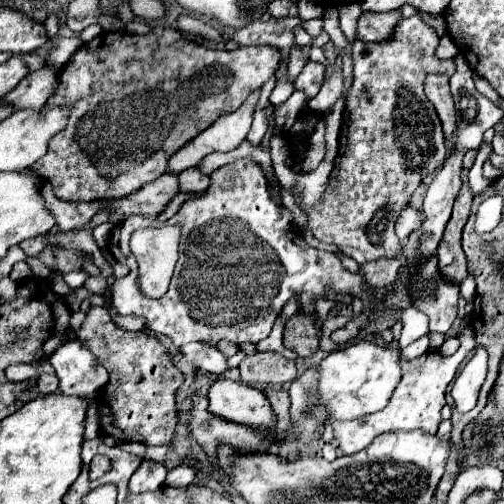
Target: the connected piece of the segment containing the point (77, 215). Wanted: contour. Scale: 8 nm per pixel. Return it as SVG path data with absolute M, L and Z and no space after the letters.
M45 184L43 198L47 206L51 206L51 212L57 216L57 226L61 232L77 232L91 224L93 216L103 208L105 200L91 200L91 202L63 202L57 196L53 196L51 184Z

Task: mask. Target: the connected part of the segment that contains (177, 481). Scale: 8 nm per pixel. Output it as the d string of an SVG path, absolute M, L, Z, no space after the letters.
M177 464L175 468L169 470L165 484L173 486L173 488L187 490L187 486L193 482L193 478L195 478L195 470L189 470L187 464Z

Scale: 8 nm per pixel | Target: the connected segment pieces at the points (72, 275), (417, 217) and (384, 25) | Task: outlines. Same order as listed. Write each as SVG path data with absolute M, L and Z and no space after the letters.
M69 272L69 274L65 276L65 282L67 282L69 288L79 288L79 286L85 284L87 278L89 278L87 272Z
M405 206L397 224L395 224L395 234L399 240L407 238L407 234L411 234L411 230L415 230L415 226L419 226L421 222L421 214L419 210L415 210L413 206Z
M397 10L385 14L363 12L357 20L357 38L363 42L385 42L387 38L391 38L391 30L399 18L401 16Z

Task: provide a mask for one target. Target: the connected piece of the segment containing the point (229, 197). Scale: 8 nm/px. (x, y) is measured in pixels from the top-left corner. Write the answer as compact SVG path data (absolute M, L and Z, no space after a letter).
M237 160L217 168L209 178L209 188L197 198L187 198L177 214L167 220L167 224L181 224L181 258L163 298L151 300L139 292L135 286L137 262L129 250L131 232L151 222L135 222L135 216L131 216L115 226L109 252L117 262L129 266L129 274L111 286L111 304L117 306L119 314L143 316L149 330L167 334L175 346L195 340L207 340L215 346L221 338L233 344L257 344L269 336L275 316L291 296L301 296L301 312L315 314L313 298L323 296L325 286L331 284L335 292L357 296L363 303L358 317L331 334L335 344L351 340L365 322L376 318L375 289L363 284L357 274L347 272L335 254L309 246L303 235L293 230L291 212L271 200L267 180L257 162Z

